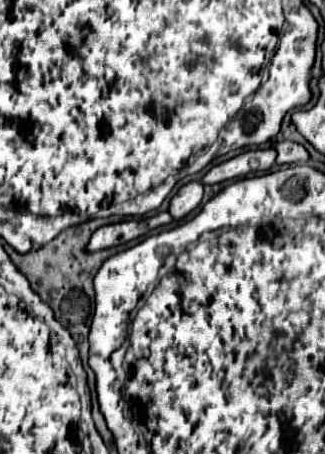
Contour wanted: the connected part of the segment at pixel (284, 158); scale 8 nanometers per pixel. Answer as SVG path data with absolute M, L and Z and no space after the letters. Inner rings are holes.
M289 140L279 142L275 150L277 150L277 164L297 164L309 160L309 152L297 142L289 142Z

